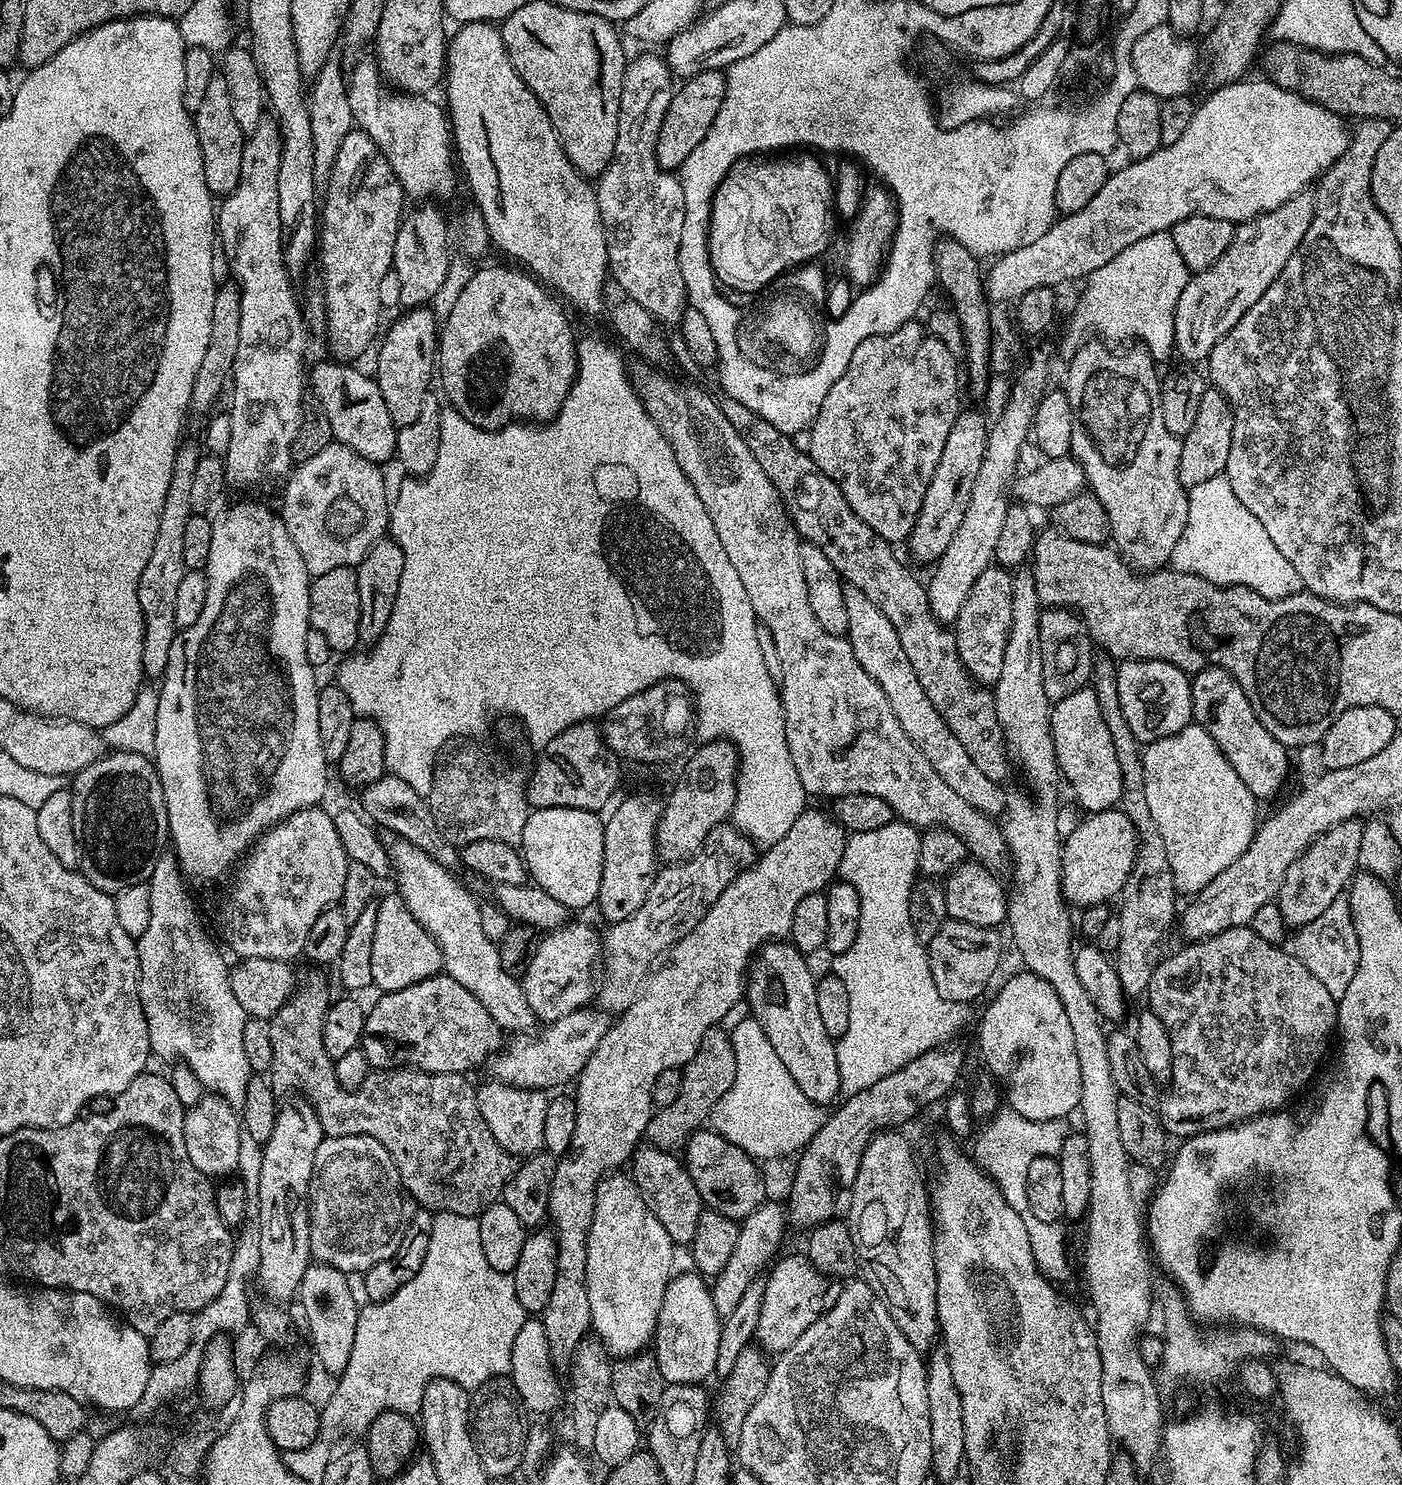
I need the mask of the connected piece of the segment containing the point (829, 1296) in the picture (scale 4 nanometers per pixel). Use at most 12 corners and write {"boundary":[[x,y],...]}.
{"boundary":[[807,1255],[783,1256],[764,1280],[755,1343],[794,1346],[838,1302],[841,1281]]}

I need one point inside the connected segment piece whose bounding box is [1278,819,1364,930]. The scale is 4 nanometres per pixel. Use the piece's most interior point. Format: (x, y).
(1315, 879)

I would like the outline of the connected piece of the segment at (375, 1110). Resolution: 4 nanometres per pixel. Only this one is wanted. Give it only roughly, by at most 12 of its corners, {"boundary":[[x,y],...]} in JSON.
{"boundary":[[328,980],[271,1016],[277,1093],[369,1136],[429,1213],[548,1220],[558,1160],[505,1152],[459,1072],[369,1071],[322,1046]]}

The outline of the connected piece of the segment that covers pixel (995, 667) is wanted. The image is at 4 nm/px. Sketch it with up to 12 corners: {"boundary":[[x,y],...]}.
{"boundary":[[1009,569],[978,574],[954,621],[976,683],[1002,675],[1012,621]]}

